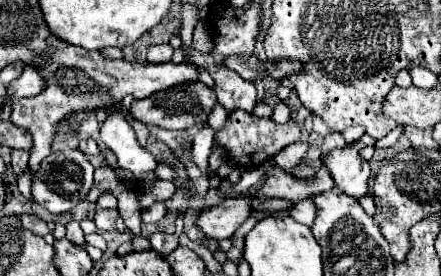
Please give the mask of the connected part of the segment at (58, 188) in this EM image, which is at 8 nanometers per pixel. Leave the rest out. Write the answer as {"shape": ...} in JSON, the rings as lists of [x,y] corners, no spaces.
{"shape":[[[75,149],[71,153],[61,153],[61,151],[51,153],[49,157],[45,157],[45,161],[41,161],[41,167],[31,181],[31,199],[35,203],[43,205],[53,215],[67,213],[79,201],[83,201],[87,191],[93,187],[93,171],[95,169],[89,163],[87,155],[81,153],[79,149]]]}

